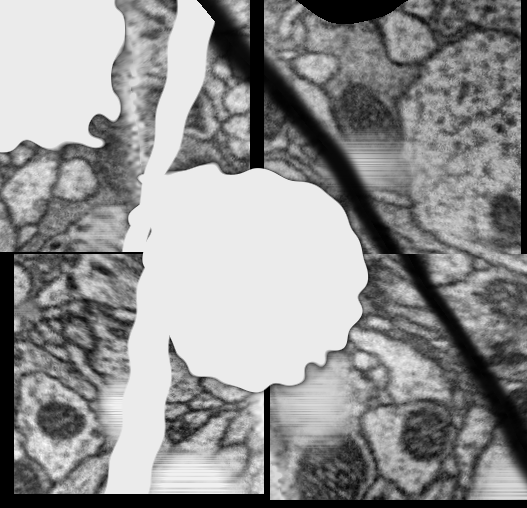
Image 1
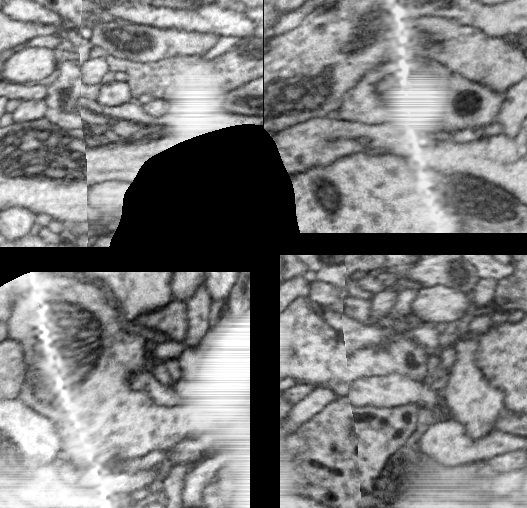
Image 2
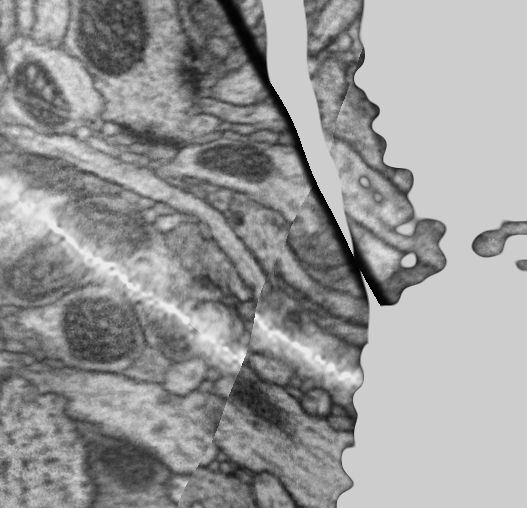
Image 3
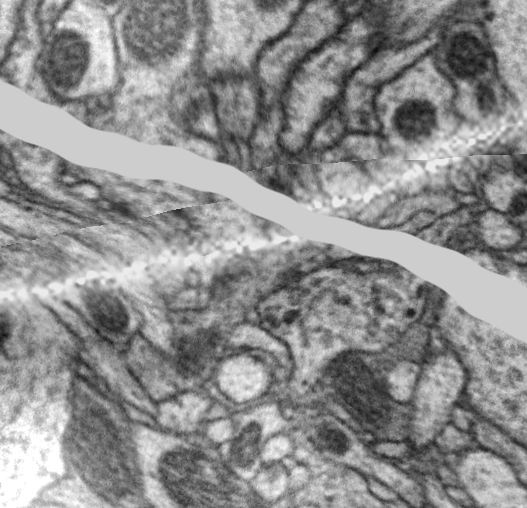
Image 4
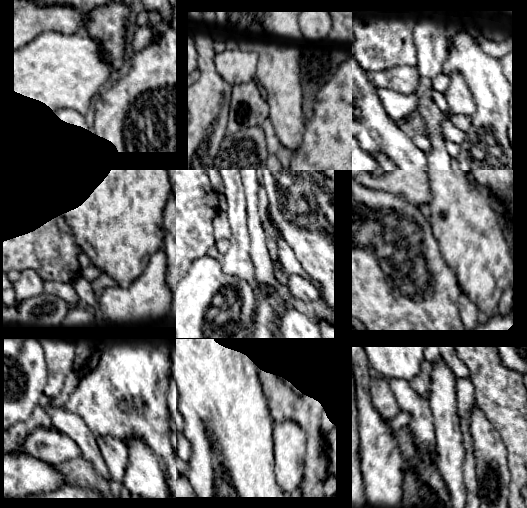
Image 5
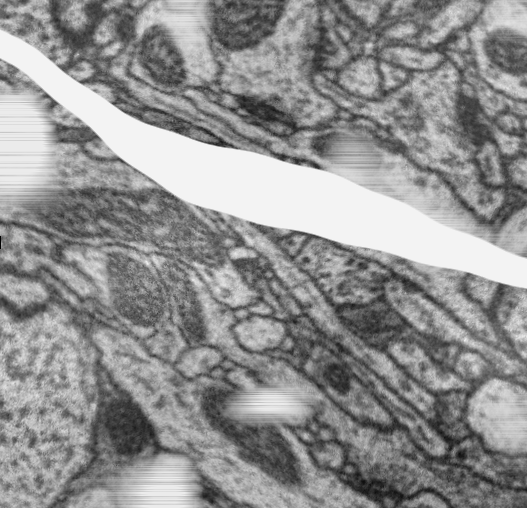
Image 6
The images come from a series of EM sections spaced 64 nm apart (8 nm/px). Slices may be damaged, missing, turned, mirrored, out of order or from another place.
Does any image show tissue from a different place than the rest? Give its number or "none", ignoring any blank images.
none

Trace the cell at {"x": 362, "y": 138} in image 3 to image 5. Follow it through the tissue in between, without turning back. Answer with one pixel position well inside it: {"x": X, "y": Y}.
{"x": 124, "y": 381}

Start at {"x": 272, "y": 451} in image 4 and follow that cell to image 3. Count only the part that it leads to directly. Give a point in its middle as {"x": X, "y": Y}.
{"x": 271, "y": 371}

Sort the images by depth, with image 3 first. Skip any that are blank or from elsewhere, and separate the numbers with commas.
3, 6, 5, 2, 1, 4

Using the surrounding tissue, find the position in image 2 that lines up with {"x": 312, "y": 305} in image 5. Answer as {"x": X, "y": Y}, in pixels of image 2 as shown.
{"x": 274, "y": 11}

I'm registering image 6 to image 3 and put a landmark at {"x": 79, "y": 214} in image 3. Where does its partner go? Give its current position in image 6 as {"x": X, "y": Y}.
{"x": 162, "y": 208}

